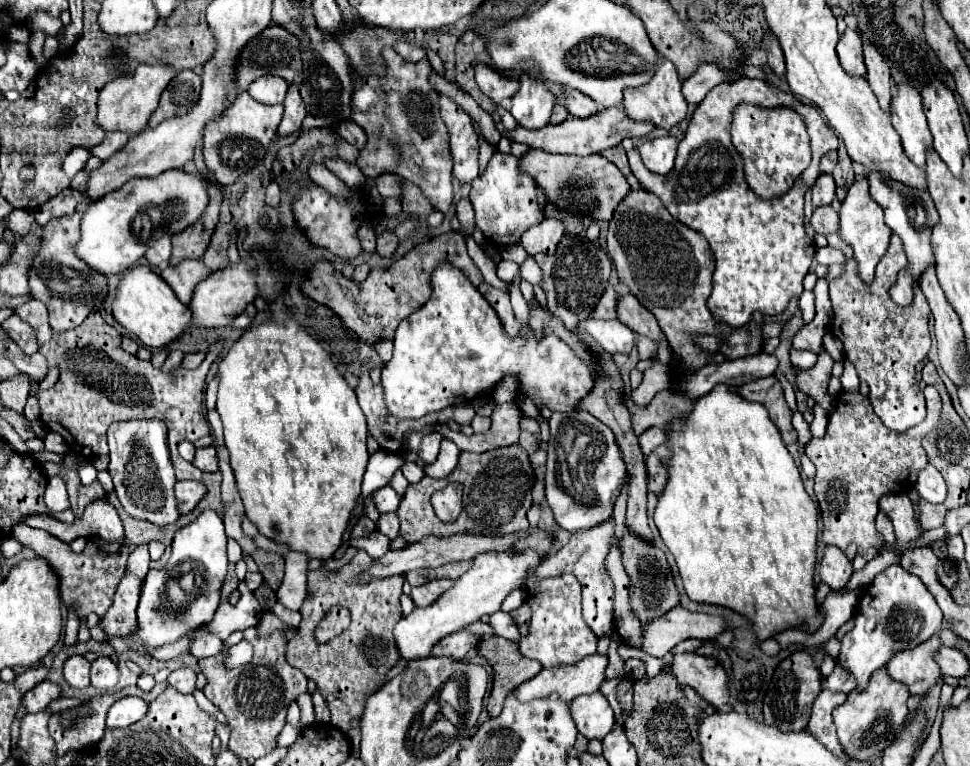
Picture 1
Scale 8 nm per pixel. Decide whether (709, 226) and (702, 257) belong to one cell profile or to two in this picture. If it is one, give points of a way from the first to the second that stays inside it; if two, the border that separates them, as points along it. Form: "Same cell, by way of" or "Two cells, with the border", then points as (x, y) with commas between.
Two cells, with the border (682, 223), (684, 223), (684, 226), (688, 226), (688, 228), (703, 234), (704, 238), (708, 241), (715, 258), (712, 283)

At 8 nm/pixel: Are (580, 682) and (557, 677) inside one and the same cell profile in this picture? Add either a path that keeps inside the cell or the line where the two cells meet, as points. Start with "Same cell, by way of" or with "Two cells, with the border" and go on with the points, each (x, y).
Same cell, by way of (569, 680)

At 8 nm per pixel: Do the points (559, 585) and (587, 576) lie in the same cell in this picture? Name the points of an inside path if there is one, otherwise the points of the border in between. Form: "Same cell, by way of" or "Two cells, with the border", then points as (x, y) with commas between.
Two cells, with the border (527, 580), (541, 580), (554, 576), (563, 576), (564, 574), (573, 574), (573, 577), (576, 577), (577, 581), (580, 582), (584, 595), (584, 619)

